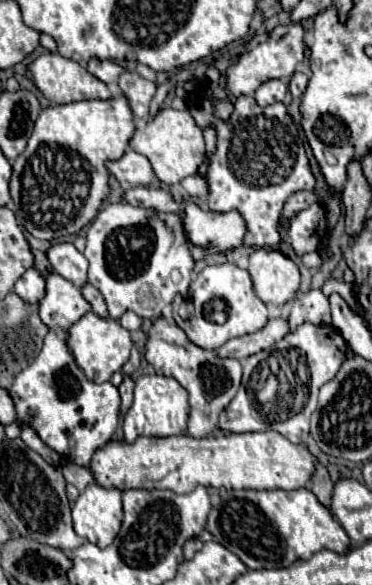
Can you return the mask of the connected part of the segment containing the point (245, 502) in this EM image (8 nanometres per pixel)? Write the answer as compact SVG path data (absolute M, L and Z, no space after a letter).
M309 489L297 491L225 491L221 509L211 509L207 531L217 543L231 549L249 569L279 569L297 559L307 559L321 549L335 549L343 553L349 547L349 535L333 519L333 515L319 505Z

